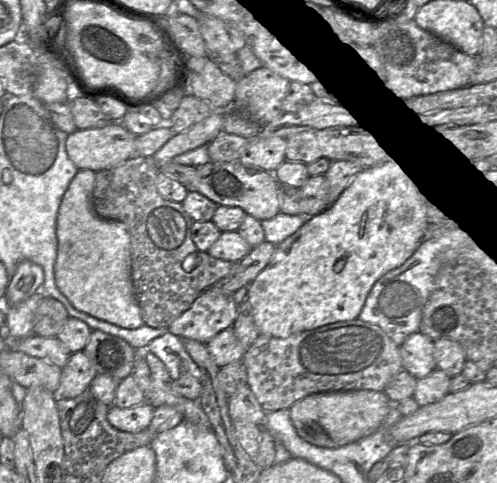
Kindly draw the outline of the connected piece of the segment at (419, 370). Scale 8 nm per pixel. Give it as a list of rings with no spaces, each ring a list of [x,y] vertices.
[[[421,331],[410,334],[400,345],[403,370],[421,379],[432,373],[436,367],[434,341]]]

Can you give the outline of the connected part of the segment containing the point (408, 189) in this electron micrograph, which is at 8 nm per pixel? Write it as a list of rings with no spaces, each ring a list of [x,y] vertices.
[[[382,163],[364,168],[351,180],[332,205],[321,213],[312,216],[300,229],[276,247],[275,253],[268,265],[248,285],[246,299],[252,307],[254,321],[260,334],[287,338],[291,335],[314,330],[329,324],[359,318],[359,314],[373,285],[384,274],[401,266],[415,252],[418,245],[424,239],[428,224],[429,212],[423,183],[407,164]]]

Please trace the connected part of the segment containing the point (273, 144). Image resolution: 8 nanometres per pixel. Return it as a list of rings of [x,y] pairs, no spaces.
[[[272,137],[249,146],[240,156],[239,162],[247,168],[274,171],[286,160],[287,140]]]

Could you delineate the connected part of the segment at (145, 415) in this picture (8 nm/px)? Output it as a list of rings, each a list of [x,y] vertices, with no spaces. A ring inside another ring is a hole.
[[[147,402],[131,408],[109,407],[107,419],[116,429],[138,433],[148,428],[155,408]]]

